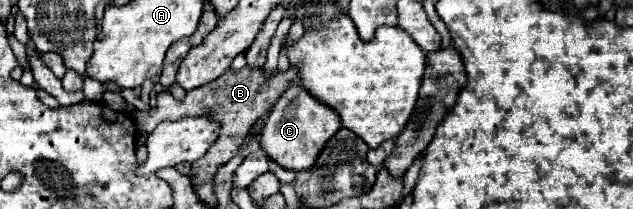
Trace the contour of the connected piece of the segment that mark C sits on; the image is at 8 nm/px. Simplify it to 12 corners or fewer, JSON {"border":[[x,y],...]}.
{"border":[[289,84],[261,132],[261,148],[309,170],[339,116]]}

